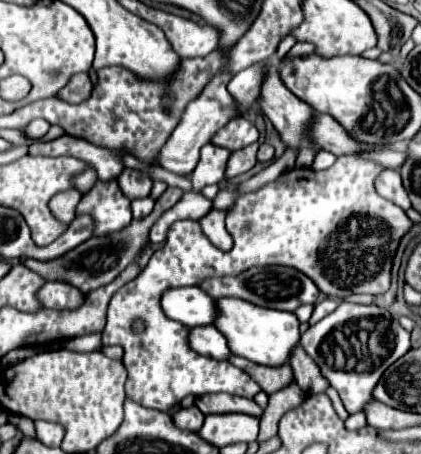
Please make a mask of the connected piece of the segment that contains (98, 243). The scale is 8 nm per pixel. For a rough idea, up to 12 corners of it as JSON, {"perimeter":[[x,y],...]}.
{"perimeter":[[167,187],[141,221],[91,237],[63,257],[23,265],[83,293],[111,283],[183,195]]}

